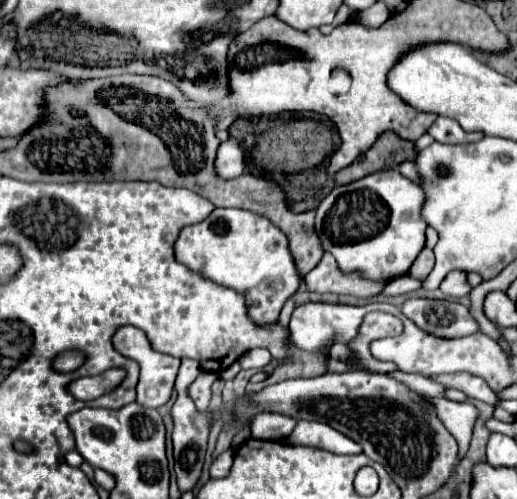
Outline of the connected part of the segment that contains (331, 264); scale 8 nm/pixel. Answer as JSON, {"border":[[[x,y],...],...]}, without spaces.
{"border":[[[324,254],[320,264],[304,276],[306,288],[310,292],[320,294],[348,294],[356,298],[368,298],[380,294],[384,284],[374,284],[370,280],[362,280],[362,276],[344,276],[336,268],[336,260]]]}

